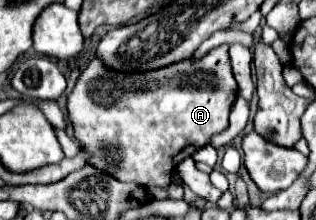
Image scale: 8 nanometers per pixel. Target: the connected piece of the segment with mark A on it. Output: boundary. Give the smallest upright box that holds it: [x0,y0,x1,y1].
[66,44,238,186]

